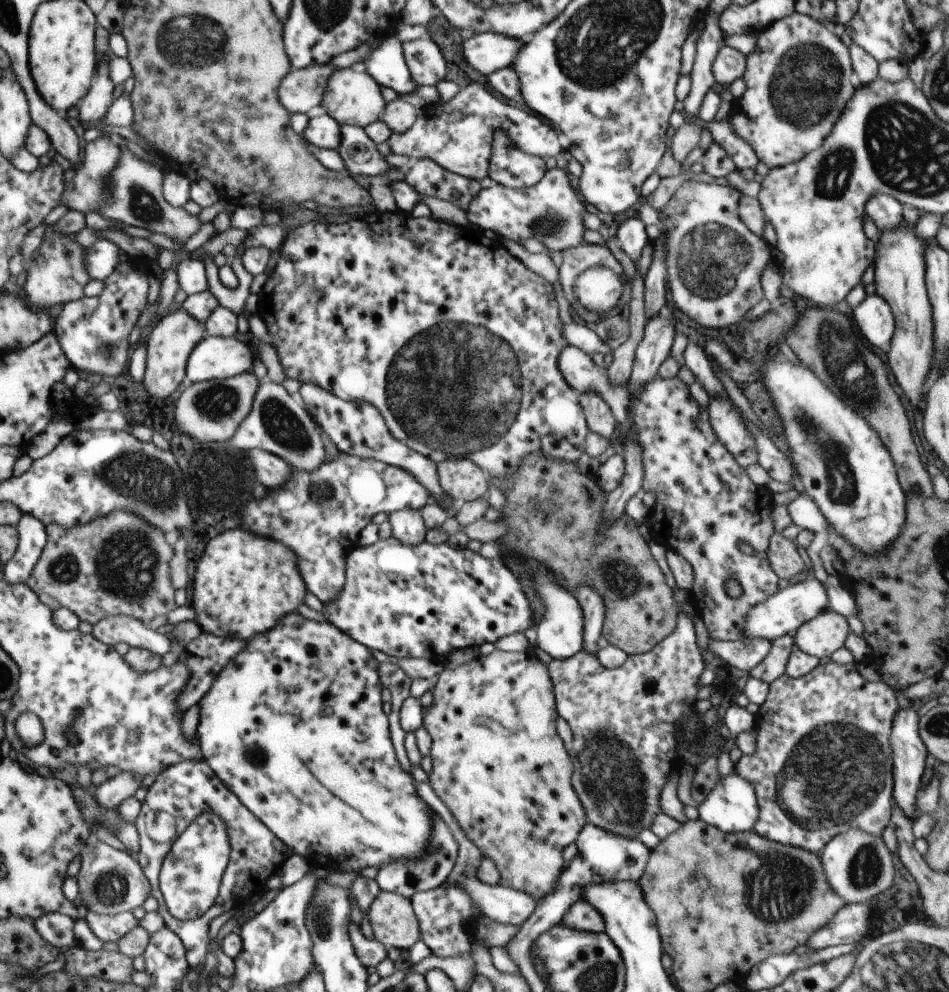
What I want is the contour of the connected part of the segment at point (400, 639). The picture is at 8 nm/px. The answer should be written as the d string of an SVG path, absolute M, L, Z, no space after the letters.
M390 537L384 540L378 539L378 541L372 545L356 546L346 555L345 582L342 590L340 590L340 594L336 596L334 602L328 602L328 604L323 605L324 610L322 610L322 614L328 623L333 624L338 630L341 630L344 634L352 638L352 640L360 642L360 644L367 646L369 649L378 650L384 652L384 654L388 654L388 656L396 656L396 658L402 660L406 657L423 658L433 660L443 665L446 665L446 662L448 662L446 658L448 658L452 652L463 651L472 647L480 647L486 642L495 644L504 636L518 632L523 633L528 628L535 626L534 620L532 620L531 601L528 600L526 594L524 594L523 584L520 584L519 577L517 577L500 558L492 560L484 558L479 553L468 548L452 548L447 542L434 545L424 540L420 544L410 546L402 544L394 537Z

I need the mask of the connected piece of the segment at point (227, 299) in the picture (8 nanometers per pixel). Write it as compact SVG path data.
M204 256L206 260L202 260L204 266L206 266L207 272L207 281L209 284L209 290L216 296L218 304L224 306L235 312L246 316L246 319L249 322L249 318L256 316L258 311L250 312L246 310L246 301L250 292L232 292L231 288L224 286L222 281L219 279L219 268L214 264L214 259L210 256Z

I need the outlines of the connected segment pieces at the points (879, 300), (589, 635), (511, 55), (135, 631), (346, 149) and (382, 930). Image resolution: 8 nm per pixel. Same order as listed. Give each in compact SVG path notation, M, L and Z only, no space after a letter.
M878 294L867 296L860 306L853 309L853 315L867 344L887 353L896 330L888 302Z
M578 584L574 590L577 601L584 614L584 648L586 652L596 654L599 651L598 638L602 635L606 608L602 594L588 586L588 584Z
M495 32L475 33L463 40L462 52L474 70L488 76L502 68L512 67L522 44L520 40Z
M106 616L93 626L91 635L107 645L126 642L131 647L148 649L158 654L161 659L172 648L167 635L151 630L147 623L132 616Z
M343 124L340 127L341 145L338 150L350 175L378 176L388 172L391 166L378 151L363 128Z
M380 891L367 916L375 939L387 947L410 950L420 939L418 920L411 899L390 891Z

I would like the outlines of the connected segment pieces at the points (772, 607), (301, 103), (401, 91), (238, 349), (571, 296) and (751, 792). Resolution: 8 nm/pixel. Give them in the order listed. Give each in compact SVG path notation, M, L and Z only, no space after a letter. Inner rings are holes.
M812 576L803 582L791 584L783 590L778 590L774 596L770 596L762 604L754 606L746 614L744 636L746 638L766 638L766 640L772 642L786 634L794 635L802 624L806 624L806 622L816 618L818 614L826 610L829 610L827 591L824 585Z
M331 64L310 65L300 70L292 70L290 74L280 82L278 98L280 104L290 114L295 112L306 113L314 106L321 104L328 78L338 68Z
M394 34L377 41L378 46L364 58L366 72L379 86L391 88L400 96L415 92L418 84L412 80L400 40Z
M207 334L192 351L187 364L186 383L200 383L210 379L227 379L252 366L252 352L234 337L218 338Z
M588 242L576 246L576 248L568 248L567 251L562 251L562 264L559 268L559 282L564 292L565 298L570 306L574 308L576 314L590 324L598 322L600 318L604 318L604 314L596 314L590 310L586 310L576 294L574 294L574 282L577 276L584 270L594 266L608 266L610 270L616 272L618 278L624 278L623 266L618 262L615 256L610 252L606 245L591 245Z
M736 773L728 774L726 778L720 779L706 800L696 806L700 820L719 828L726 834L752 831L758 820L759 806L754 786Z

